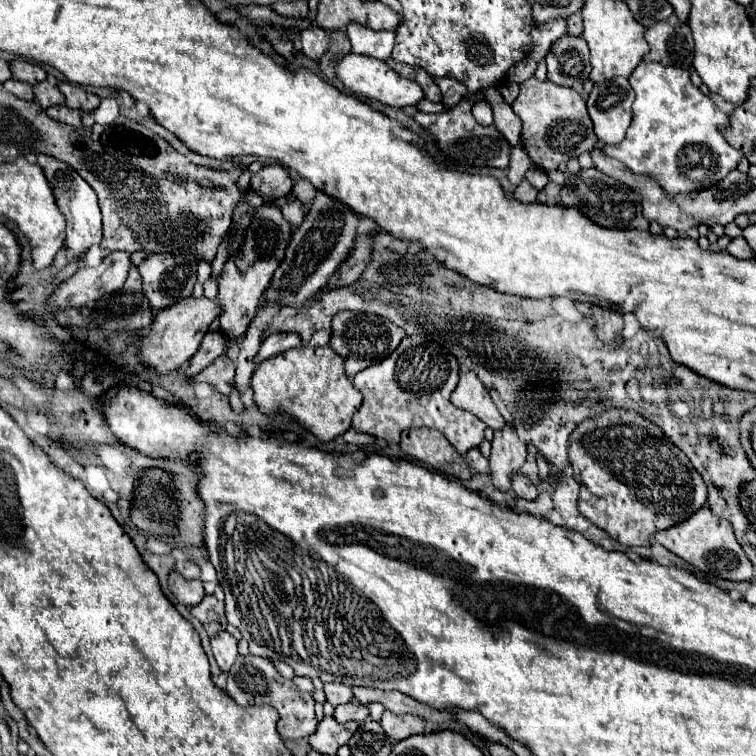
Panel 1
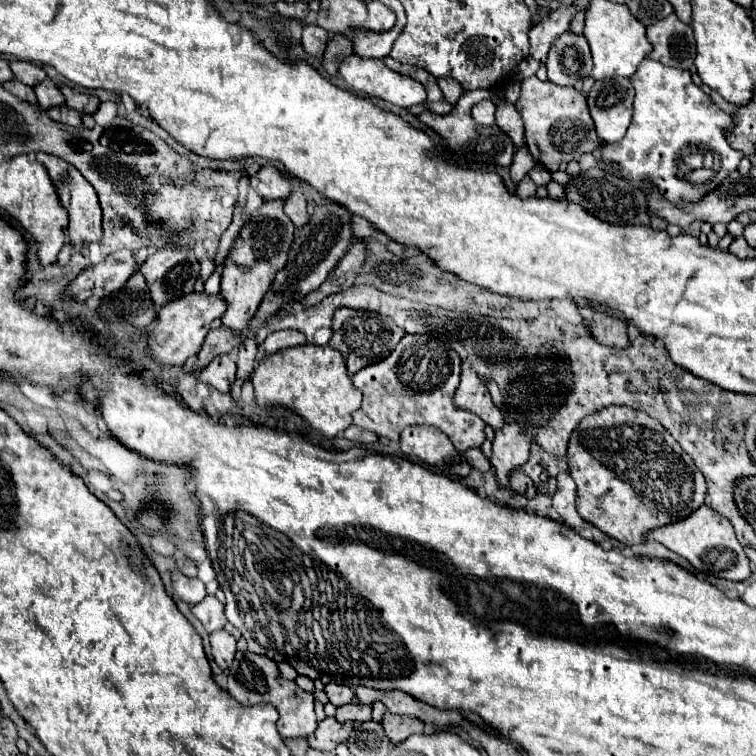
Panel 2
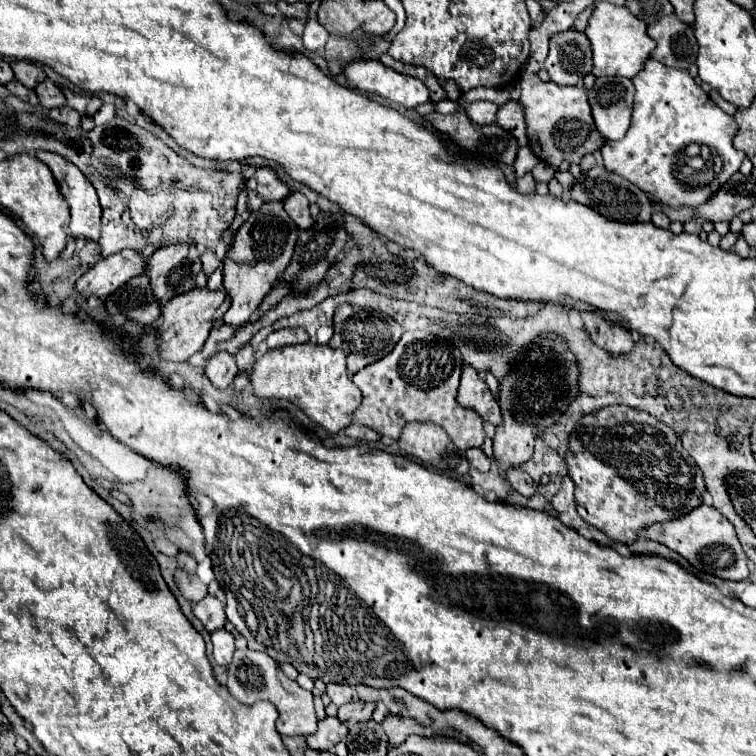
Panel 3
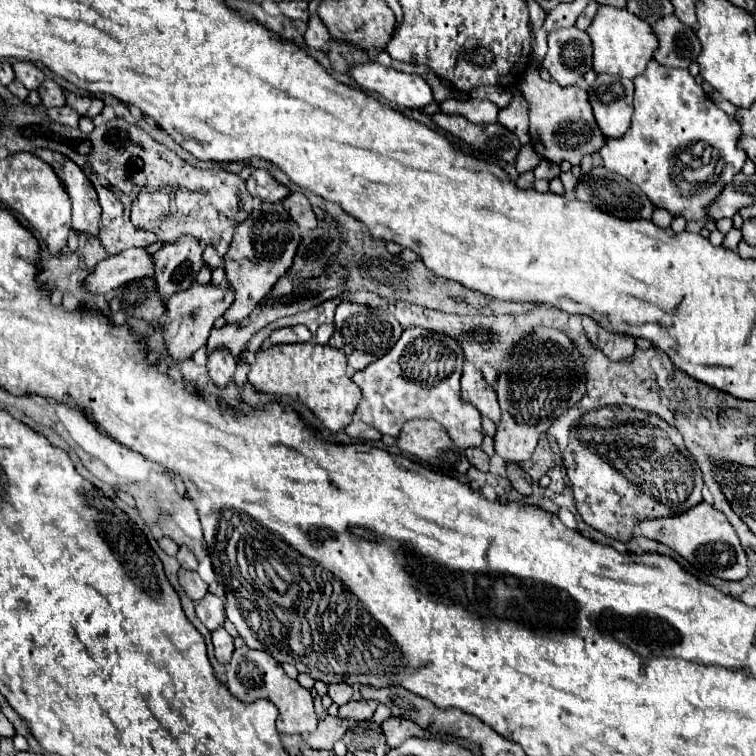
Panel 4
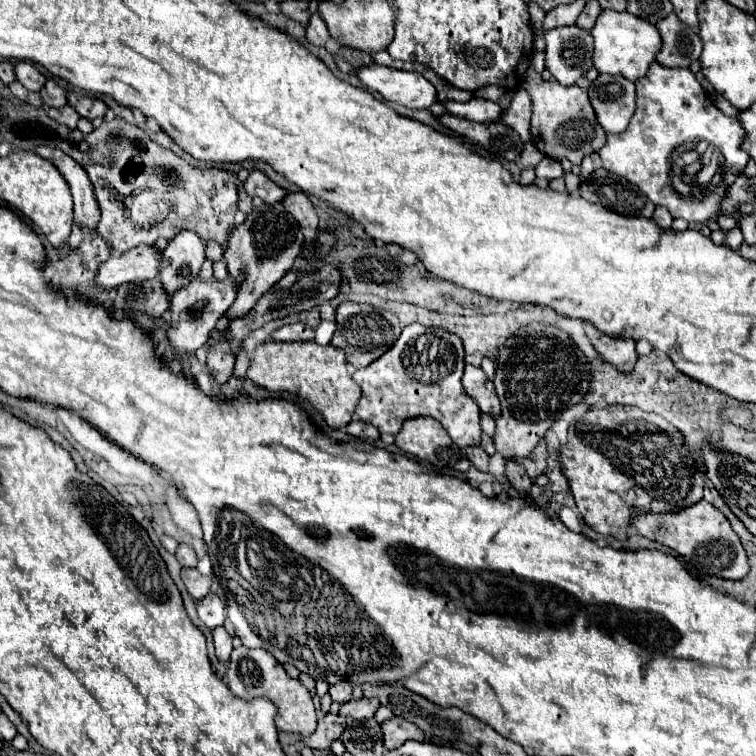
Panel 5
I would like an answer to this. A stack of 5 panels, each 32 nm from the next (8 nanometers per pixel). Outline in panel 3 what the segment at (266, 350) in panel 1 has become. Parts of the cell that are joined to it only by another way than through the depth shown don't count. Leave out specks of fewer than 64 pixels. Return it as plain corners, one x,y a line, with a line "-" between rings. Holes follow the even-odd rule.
282,328
282,330
276,330
268,336
266,344
268,348
280,348
280,346
292,346
292,344
302,344
302,342
308,342
310,336
304,328

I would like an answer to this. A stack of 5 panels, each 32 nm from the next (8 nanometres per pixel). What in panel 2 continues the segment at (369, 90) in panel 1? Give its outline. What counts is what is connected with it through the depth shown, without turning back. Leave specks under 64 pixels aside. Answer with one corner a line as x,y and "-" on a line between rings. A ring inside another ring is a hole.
350,56
340,64
340,76
346,80
346,84
352,92
362,94
362,96
376,96
376,98
382,98
386,102
392,102
392,104
398,104
404,108
426,102
426,88
418,80
412,80
408,76
402,76
402,74
390,70
382,60
372,60
372,58
366,60
360,56

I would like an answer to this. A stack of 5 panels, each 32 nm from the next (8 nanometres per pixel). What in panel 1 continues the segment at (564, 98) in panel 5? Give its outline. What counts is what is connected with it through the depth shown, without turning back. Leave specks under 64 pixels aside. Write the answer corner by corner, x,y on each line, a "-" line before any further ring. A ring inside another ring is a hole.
536,76
520,84
520,96
512,104
516,114
522,118
522,142
532,162
544,172
558,170
560,162
578,158
584,152
592,152
598,144
598,138
592,128
592,120
586,110
586,100
566,86
552,84
550,80
542,82

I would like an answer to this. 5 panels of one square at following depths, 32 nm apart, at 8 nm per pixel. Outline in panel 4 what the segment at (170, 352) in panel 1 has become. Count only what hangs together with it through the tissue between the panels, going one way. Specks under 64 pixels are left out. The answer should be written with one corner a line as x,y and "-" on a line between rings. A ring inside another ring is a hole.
194,282
188,290
176,292
176,296
168,298
166,320
164,320
164,340
170,356
174,360
186,360
198,348
202,348
210,336
210,330
214,328
214,322
230,308
232,302
234,302
234,290
228,284
216,286
216,284
198,284
198,282

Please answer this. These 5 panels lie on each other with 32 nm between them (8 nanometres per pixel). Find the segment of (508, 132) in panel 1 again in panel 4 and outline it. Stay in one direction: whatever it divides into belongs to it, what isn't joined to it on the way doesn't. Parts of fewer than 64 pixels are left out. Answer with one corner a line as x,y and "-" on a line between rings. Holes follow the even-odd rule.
522,94
514,96
510,106
502,108
498,114
498,122
504,124
506,128
512,128
516,136
520,138
522,144
530,144
530,134
528,134
528,102

